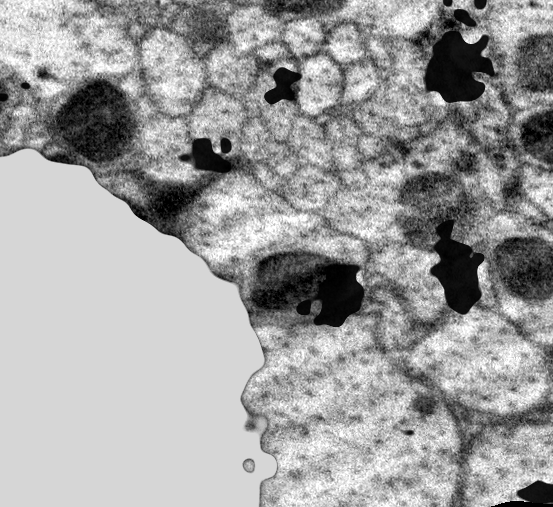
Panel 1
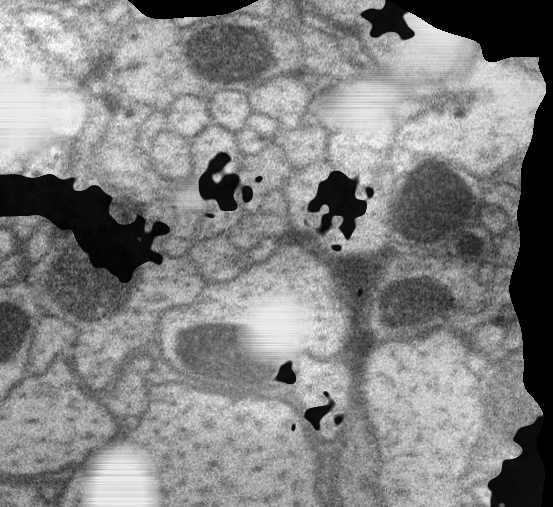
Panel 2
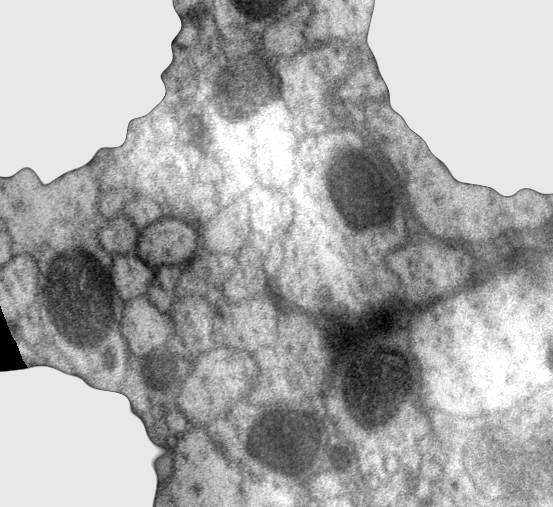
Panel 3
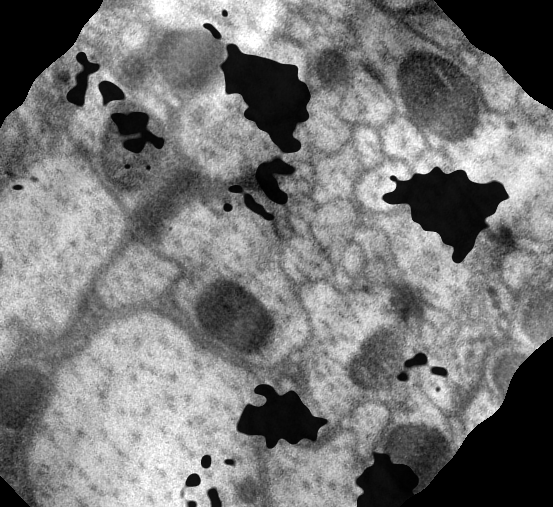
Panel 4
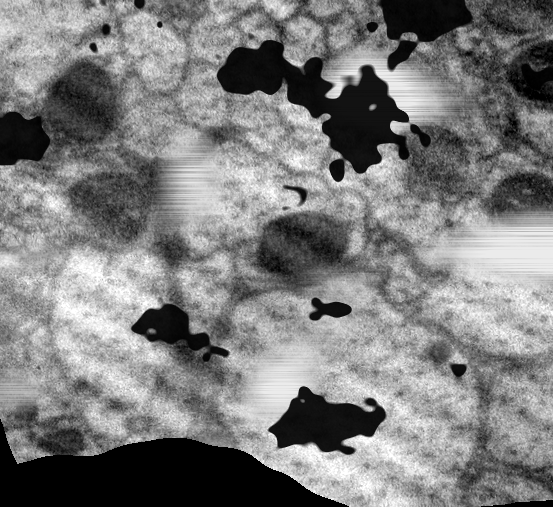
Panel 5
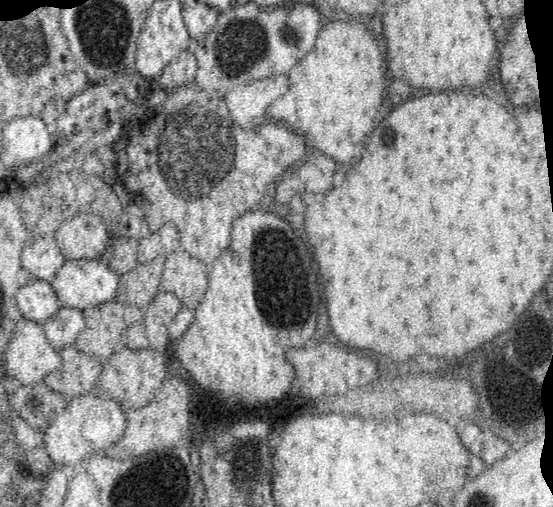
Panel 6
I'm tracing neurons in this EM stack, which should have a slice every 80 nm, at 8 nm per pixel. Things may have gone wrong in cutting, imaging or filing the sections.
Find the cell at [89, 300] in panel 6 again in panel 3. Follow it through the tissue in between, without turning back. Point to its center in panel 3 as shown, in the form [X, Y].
[168, 240]

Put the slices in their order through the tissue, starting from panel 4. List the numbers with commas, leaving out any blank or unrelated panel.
4, 3, 5, 1, 2, 6

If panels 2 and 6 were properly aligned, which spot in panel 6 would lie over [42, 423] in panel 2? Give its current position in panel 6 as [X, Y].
[333, 83]

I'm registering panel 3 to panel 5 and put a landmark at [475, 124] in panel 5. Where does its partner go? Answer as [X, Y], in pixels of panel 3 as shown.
[198, 59]

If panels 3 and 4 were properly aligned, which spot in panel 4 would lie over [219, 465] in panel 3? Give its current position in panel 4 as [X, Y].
[237, 6]

